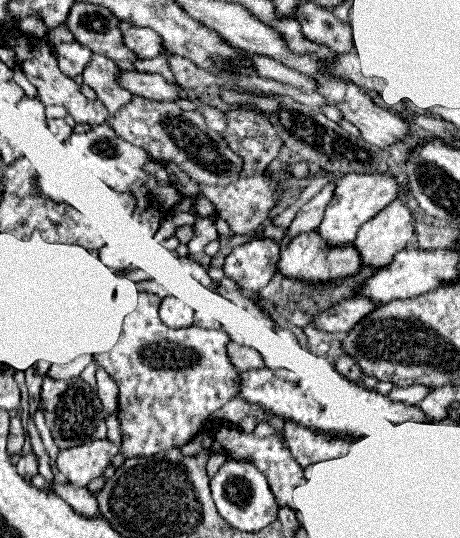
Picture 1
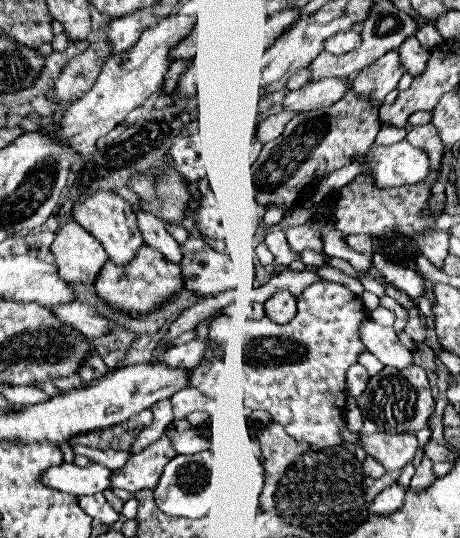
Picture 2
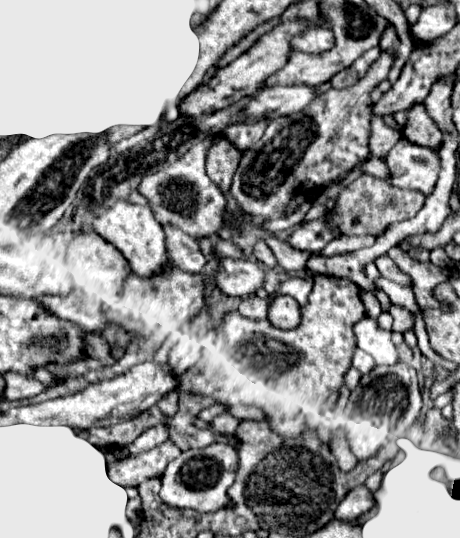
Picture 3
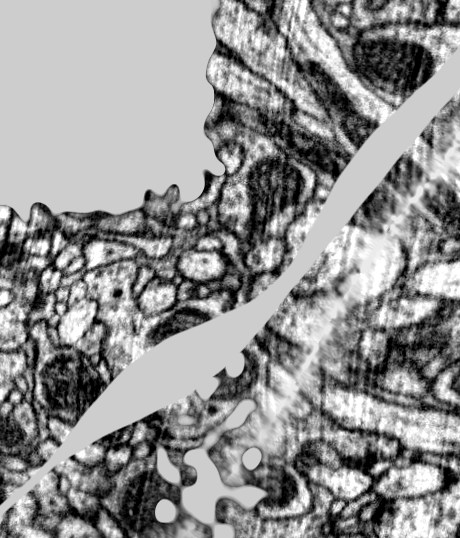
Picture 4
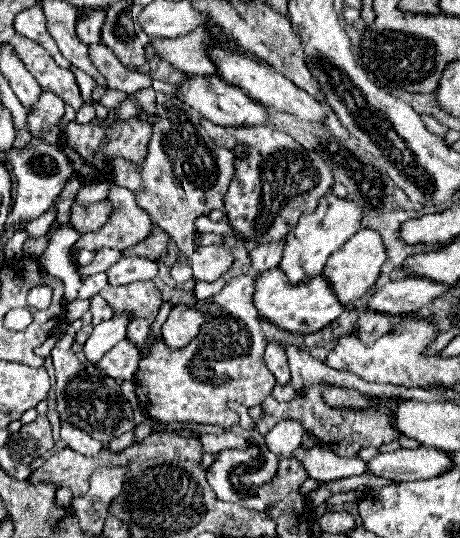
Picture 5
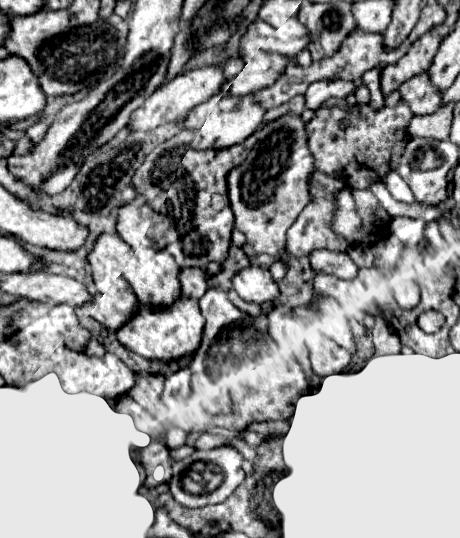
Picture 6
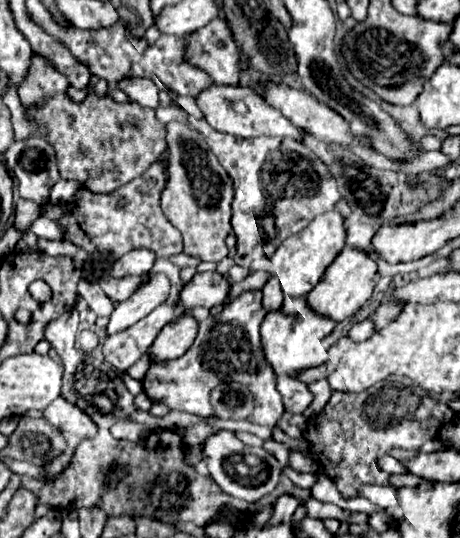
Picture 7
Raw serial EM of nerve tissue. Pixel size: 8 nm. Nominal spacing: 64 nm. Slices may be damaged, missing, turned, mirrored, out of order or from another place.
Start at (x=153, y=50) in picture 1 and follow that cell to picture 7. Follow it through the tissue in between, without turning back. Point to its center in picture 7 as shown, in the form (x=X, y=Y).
(x=197, y=10)

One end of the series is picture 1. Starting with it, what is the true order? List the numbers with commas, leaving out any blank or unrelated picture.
1, 2, 3, 4, 5, 6, 7

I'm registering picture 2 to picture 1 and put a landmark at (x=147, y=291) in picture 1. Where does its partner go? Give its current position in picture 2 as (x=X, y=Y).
(x=309, y=283)

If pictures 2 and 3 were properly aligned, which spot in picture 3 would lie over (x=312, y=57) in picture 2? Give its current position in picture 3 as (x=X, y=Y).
(x=288, y=59)

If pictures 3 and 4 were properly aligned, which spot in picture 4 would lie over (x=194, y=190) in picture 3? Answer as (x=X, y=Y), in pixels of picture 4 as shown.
(x=257, y=182)

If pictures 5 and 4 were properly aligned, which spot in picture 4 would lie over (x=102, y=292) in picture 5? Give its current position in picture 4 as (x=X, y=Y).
(x=81, y=273)

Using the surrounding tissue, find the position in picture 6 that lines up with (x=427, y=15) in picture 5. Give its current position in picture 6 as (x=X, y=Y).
(x=43, y=13)

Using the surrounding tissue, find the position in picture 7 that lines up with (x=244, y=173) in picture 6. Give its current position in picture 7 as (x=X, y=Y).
(x=221, y=176)

